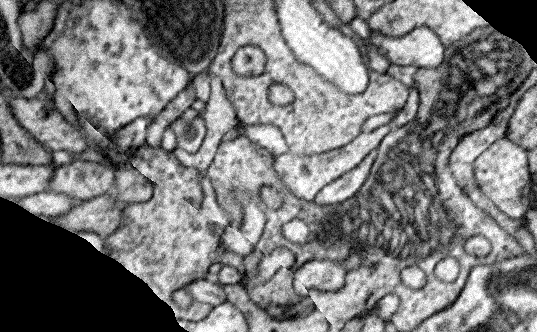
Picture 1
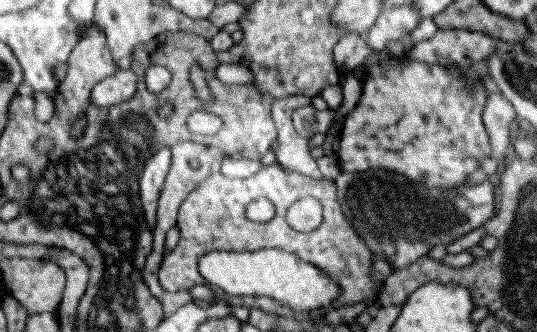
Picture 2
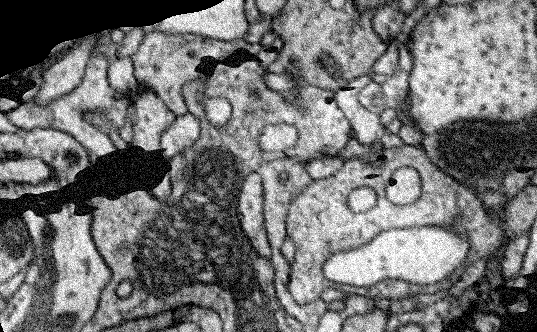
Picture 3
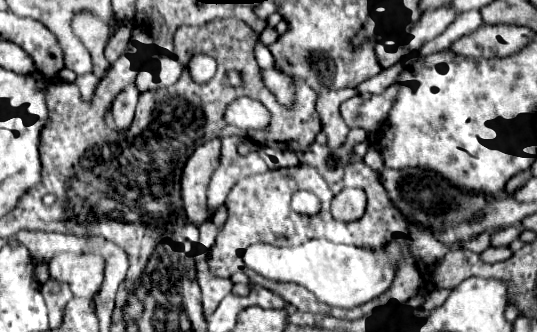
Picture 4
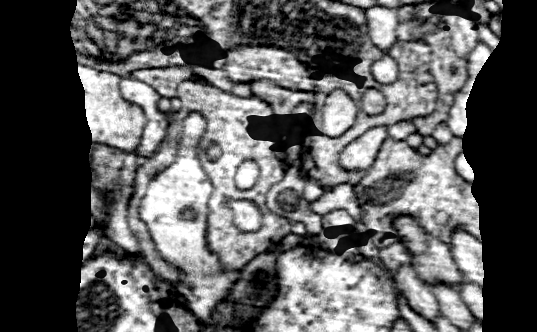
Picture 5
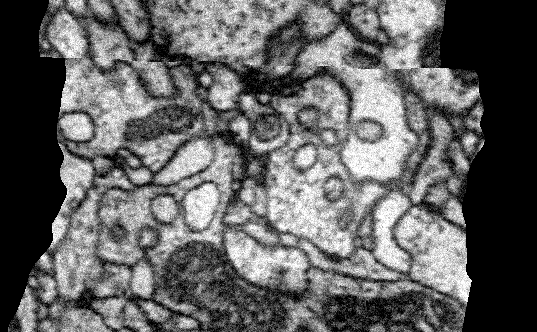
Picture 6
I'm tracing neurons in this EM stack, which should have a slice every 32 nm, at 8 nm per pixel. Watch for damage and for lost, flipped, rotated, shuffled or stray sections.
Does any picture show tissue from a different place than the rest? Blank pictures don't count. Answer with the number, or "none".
none

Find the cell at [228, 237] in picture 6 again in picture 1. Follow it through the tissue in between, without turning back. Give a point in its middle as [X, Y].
[340, 189]

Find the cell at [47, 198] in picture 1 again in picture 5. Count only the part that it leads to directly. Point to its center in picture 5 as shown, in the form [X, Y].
[449, 304]

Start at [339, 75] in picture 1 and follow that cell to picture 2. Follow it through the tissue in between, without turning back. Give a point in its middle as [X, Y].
[295, 283]

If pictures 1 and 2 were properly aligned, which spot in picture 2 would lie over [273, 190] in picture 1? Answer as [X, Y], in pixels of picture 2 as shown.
[207, 129]

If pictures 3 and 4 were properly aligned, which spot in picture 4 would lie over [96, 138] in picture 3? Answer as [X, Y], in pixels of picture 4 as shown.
[80, 48]

